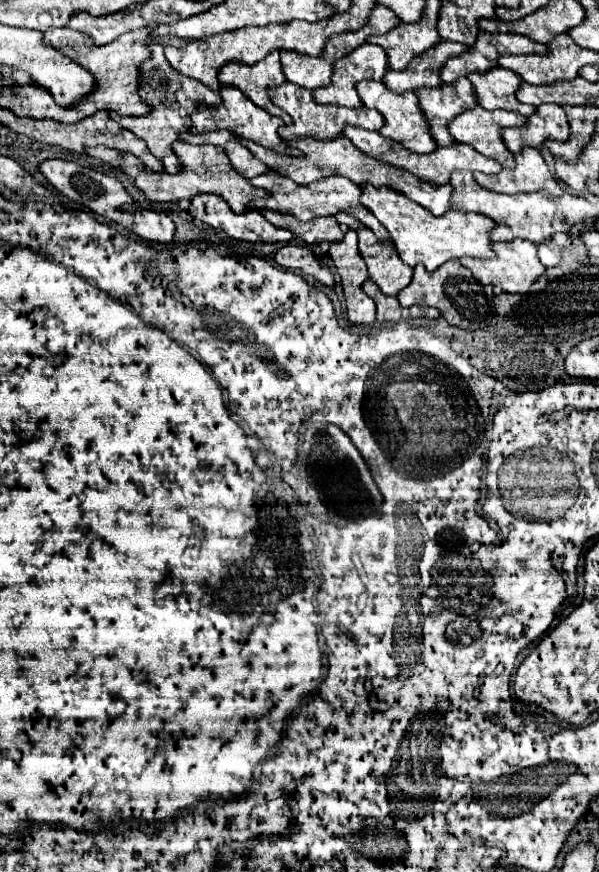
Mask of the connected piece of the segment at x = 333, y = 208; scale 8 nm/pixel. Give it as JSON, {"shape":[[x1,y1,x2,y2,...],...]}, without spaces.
{"shape":[[266,172,262,176,256,176,250,180,254,186,258,188,264,188,266,192,270,192,270,198,268,200,254,200,252,208,256,210,262,210,262,204,270,204,268,208,274,208,278,212,288,212,290,216,294,216,296,220,300,222,308,222,316,216,334,216,336,212,346,212,350,216,354,216,356,220,360,220,364,226,368,226,372,232,376,232,378,240,390,240,388,236,388,230,376,220,376,216,368,214,368,210,360,204,360,186,352,184,348,178,342,178,342,176,330,176,328,180,318,180,318,182,312,182,308,186,296,186,292,180,288,180,286,176,280,176,278,172]]}

